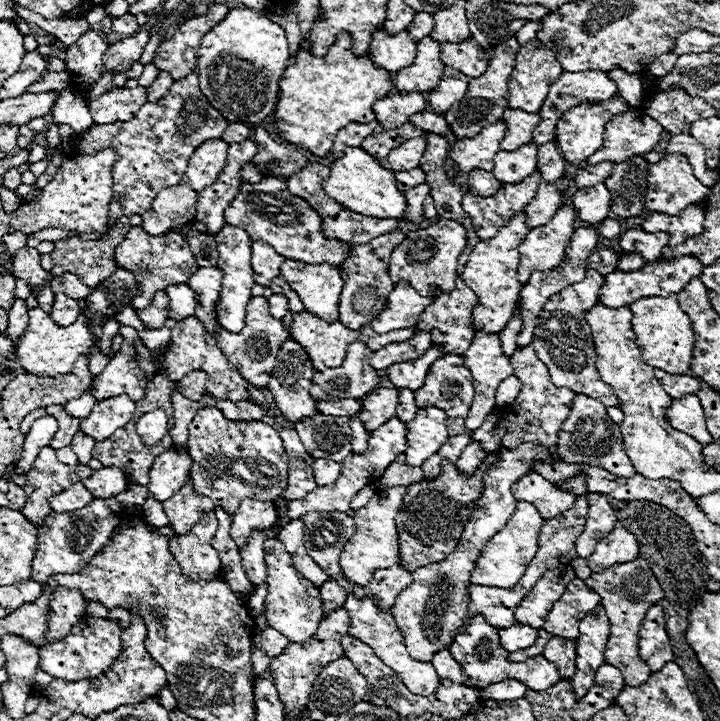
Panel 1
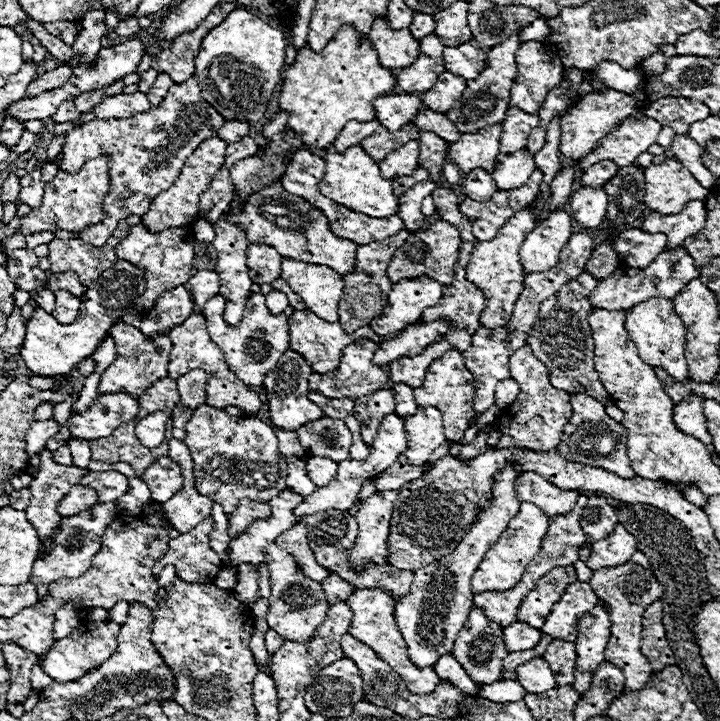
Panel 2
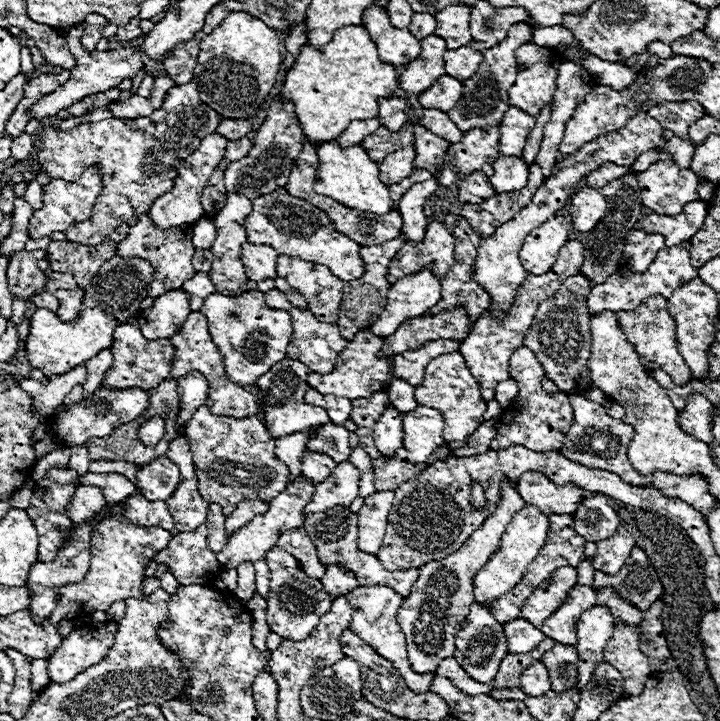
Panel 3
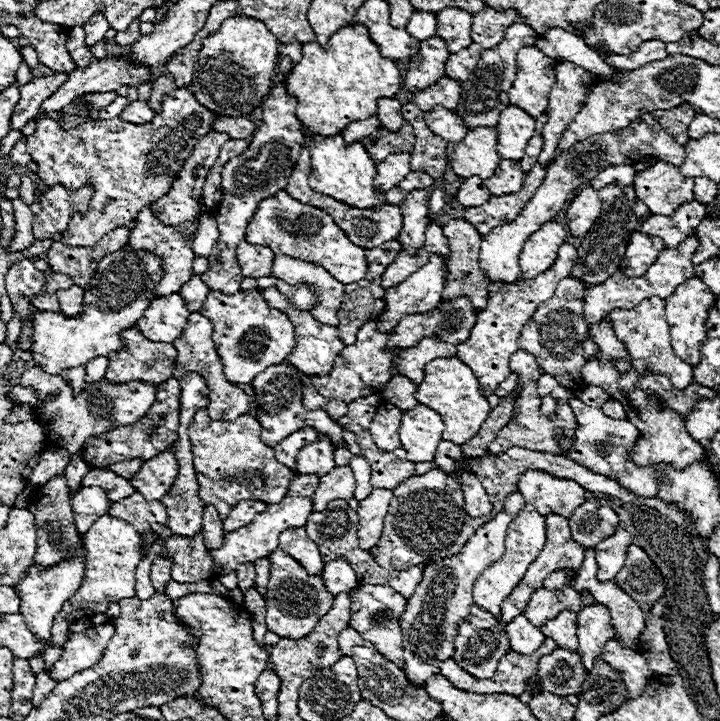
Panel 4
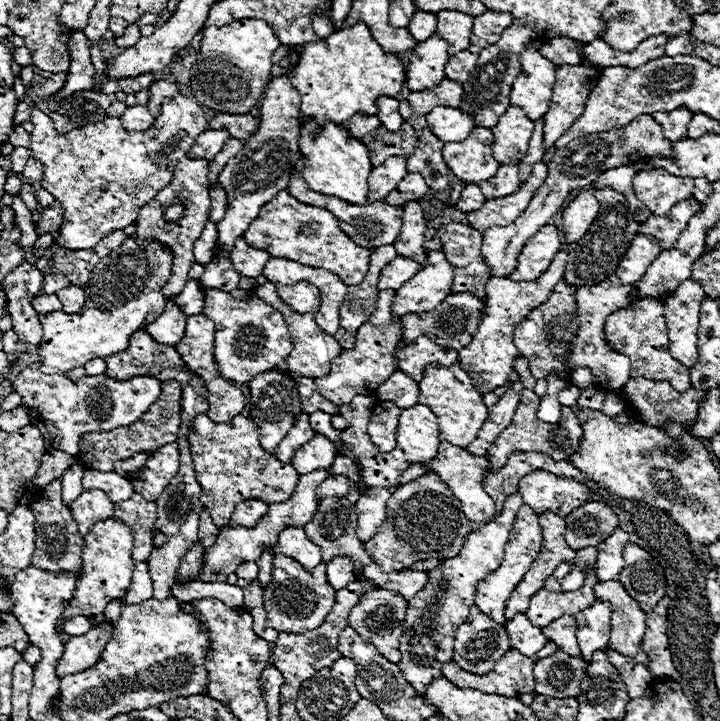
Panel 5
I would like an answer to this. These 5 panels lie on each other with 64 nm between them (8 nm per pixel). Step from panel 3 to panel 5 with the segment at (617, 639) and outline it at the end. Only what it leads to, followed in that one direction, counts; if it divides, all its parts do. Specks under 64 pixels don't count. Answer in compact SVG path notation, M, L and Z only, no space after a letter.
M604 648L604 654L608 656L610 664L614 664L614 668L618 668L618 672L628 688L628 696L630 698L644 696L644 690L652 682L652 672L644 664L632 662L628 656L622 656L610 648Z

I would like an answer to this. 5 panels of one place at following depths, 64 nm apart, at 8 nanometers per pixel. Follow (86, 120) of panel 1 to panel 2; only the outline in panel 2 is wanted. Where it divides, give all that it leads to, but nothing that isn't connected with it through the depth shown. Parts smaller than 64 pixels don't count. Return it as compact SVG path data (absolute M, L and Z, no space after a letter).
M68 100L68 102L62 102L62 104L58 106L58 110L56 110L56 114L52 116L52 120L54 120L54 122L58 122L58 124L74 122L76 126L82 126L84 122L80 120L80 116L82 116L82 112L78 112L78 110L76 110L74 100Z

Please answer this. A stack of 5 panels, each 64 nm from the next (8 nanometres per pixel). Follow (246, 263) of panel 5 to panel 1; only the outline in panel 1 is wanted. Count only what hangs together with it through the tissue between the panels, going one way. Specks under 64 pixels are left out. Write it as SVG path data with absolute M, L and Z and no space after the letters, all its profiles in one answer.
M252 242L252 268L254 268L254 280L262 286L268 286L274 276L280 276L280 266L286 258L278 254L270 244L266 242Z

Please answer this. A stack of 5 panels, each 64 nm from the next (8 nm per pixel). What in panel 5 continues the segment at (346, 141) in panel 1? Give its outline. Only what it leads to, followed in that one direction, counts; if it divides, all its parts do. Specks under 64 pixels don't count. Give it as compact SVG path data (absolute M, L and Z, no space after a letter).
M354 116L354 120L348 120L344 128L346 128L346 132L348 132L350 138L360 140L366 134L370 134L372 130L376 130L378 126L380 126L378 116Z

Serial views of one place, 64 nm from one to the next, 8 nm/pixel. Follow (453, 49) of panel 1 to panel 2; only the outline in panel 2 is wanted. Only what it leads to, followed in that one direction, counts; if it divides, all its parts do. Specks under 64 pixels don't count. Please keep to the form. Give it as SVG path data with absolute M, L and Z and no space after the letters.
M472 38L460 46L446 46L444 48L444 66L446 70L464 76L466 80L478 78L478 74L486 68L486 52L480 44Z

